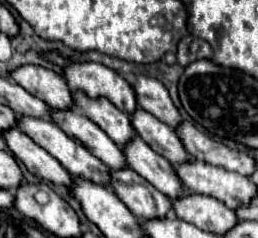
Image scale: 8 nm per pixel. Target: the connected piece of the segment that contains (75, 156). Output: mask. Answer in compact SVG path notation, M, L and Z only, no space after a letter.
M21 117L19 127L37 145L41 145L55 159L59 159L69 173L89 179L103 187L111 185L111 169L103 161L99 161L95 155L91 155L89 149L85 149L81 143L65 135L57 123L47 119Z

